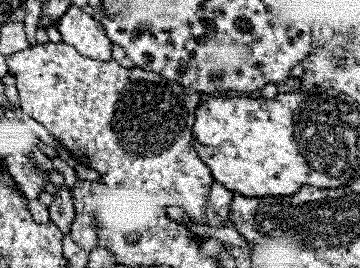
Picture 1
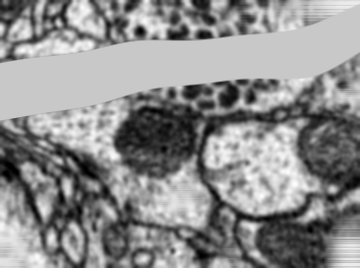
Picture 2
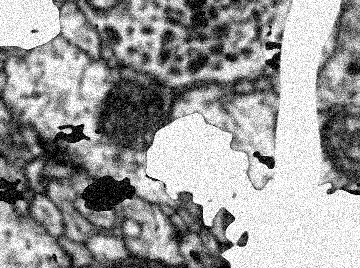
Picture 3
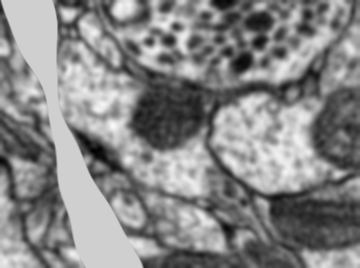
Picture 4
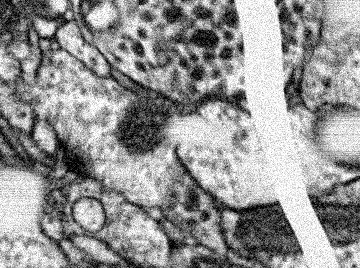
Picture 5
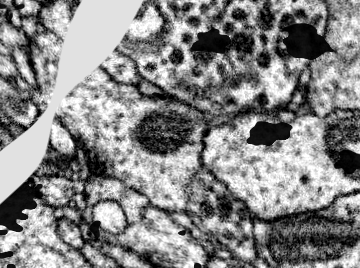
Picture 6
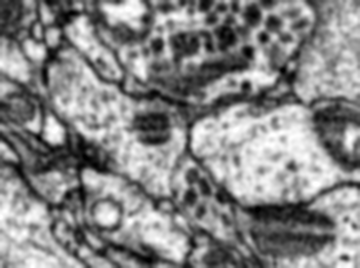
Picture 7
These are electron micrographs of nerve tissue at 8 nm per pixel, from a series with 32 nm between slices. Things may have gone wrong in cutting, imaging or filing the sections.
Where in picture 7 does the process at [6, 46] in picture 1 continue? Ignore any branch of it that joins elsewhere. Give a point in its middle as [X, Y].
[37, 51]

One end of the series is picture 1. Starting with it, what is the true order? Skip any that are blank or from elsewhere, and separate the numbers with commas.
1, 2, 3, 4, 5, 6, 7

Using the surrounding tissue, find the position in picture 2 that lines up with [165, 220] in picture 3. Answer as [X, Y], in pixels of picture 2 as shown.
[183, 244]

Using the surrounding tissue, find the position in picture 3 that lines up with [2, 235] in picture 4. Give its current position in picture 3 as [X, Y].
[21, 230]

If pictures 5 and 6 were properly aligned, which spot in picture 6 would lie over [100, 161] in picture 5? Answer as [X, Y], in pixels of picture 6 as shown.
[119, 163]

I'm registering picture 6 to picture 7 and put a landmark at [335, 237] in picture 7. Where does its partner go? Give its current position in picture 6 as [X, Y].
[353, 242]

